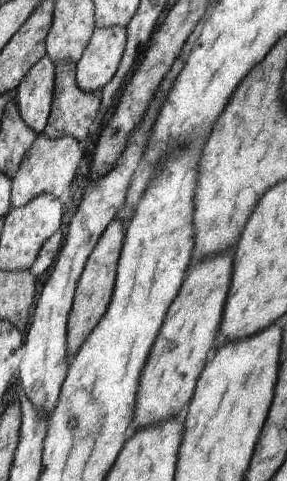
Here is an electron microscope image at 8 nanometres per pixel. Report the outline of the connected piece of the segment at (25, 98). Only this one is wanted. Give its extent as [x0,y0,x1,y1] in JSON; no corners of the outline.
[16,55,55,134]

